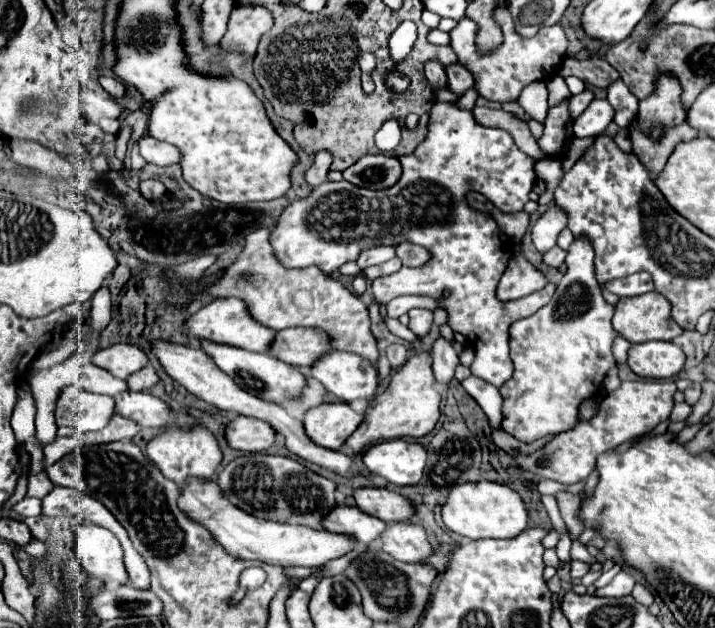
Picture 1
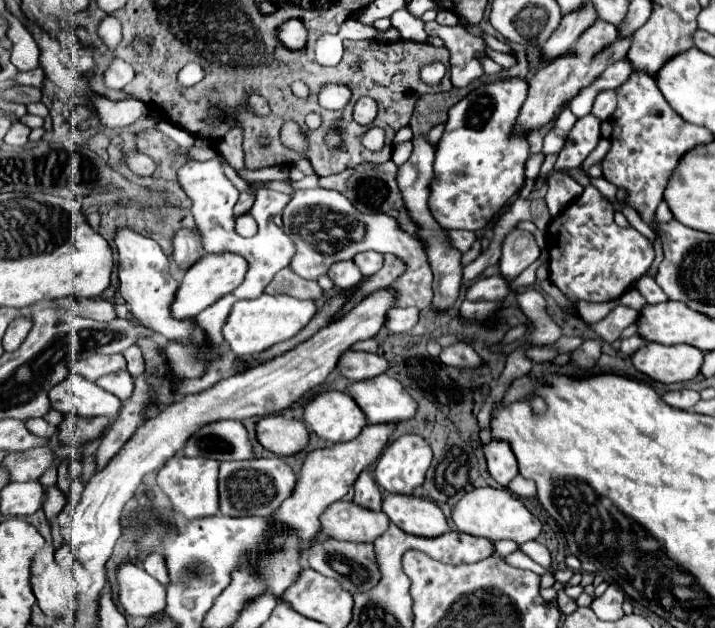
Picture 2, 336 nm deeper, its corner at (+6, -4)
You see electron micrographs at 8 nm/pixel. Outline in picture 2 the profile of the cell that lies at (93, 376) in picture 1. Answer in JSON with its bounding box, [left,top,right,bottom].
[97,370,135,400]

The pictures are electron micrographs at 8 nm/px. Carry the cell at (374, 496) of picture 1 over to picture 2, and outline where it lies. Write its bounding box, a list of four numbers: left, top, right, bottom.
[383,494,449,538]

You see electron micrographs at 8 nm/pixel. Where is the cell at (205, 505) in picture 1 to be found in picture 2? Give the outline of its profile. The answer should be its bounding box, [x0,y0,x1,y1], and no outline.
[317,500,391,542]

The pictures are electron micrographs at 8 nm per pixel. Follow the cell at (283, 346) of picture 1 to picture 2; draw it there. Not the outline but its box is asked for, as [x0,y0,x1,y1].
[339,350,389,382]

